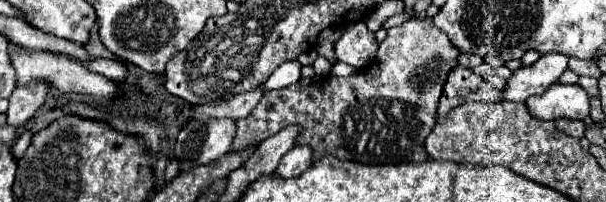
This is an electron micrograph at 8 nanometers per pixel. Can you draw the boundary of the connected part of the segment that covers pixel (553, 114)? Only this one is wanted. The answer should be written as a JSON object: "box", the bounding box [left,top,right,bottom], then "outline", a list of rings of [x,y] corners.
{"box":[526,82,590,120],"outline":[[[556,82],[540,96],[530,96],[526,100],[526,106],[530,114],[536,114],[536,118],[542,120],[554,120],[554,118],[574,118],[584,120],[588,116],[590,104],[588,94],[578,84],[560,84]]]}

